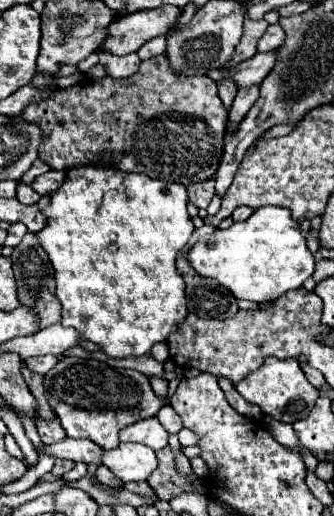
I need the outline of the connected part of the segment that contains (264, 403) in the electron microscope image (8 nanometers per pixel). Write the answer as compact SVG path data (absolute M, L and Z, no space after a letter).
M266 357L262 369L252 371L246 379L236 383L236 391L248 403L258 405L266 415L282 423L294 423L298 419L306 419L318 399L318 389L308 383L300 363L296 359L278 359L278 357Z

